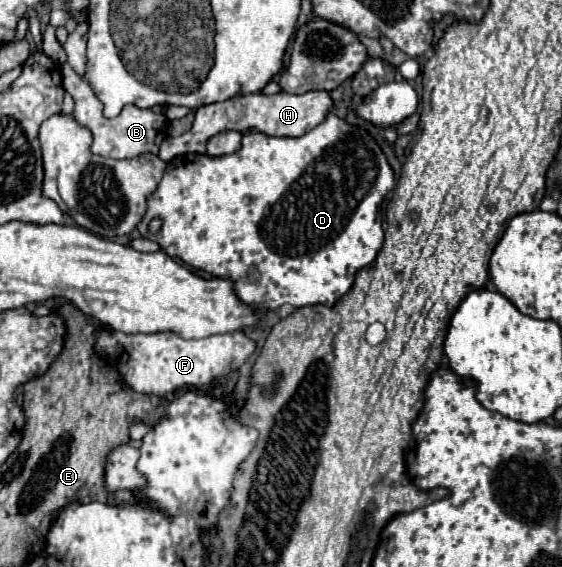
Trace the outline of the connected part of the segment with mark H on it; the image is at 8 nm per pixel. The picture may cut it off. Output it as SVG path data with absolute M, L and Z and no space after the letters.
M310 90L306 94L288 94L288 92L278 92L272 96L266 96L262 92L256 94L240 94L234 98L228 98L224 102L214 102L214 104L206 104L200 106L196 110L196 118L192 128L178 136L178 138L166 138L160 146L160 158L164 162L170 162L174 156L180 154L188 154L188 152L198 152L204 154L206 152L206 142L210 136L222 132L222 130L238 130L238 132L246 132L250 128L258 128L266 134L274 134L274 136L302 136L306 132L310 132L314 126L318 126L332 110L332 96L326 90Z

